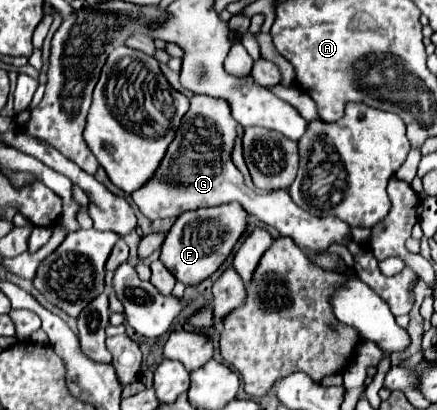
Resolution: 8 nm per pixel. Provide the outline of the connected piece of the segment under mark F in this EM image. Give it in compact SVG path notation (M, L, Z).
M237 203L207 207L201 211L185 211L185 215L179 215L175 225L167 233L161 245L159 259L183 285L199 285L201 281L211 277L227 259L233 245L243 235L245 227L247 213L241 211L241 205Z

